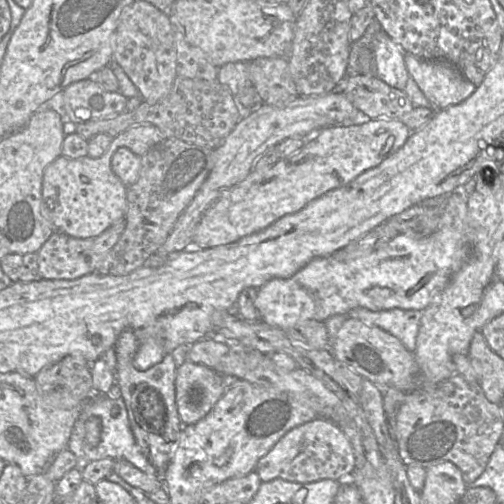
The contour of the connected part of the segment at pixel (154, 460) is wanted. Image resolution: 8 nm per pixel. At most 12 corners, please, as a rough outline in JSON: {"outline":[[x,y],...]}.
{"outline":[[131,329],[114,345],[115,384],[160,478],[183,428],[169,354],[134,366]]}

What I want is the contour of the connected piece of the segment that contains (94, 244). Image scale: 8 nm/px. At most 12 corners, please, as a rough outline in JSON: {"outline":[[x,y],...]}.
{"outline":[[119,220],[100,235],[56,230],[37,251],[42,279],[97,273],[119,240]]}

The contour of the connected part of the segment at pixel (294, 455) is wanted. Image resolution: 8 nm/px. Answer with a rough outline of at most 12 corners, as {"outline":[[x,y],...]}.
{"outline":[[316,418],[287,432],[257,463],[262,482],[353,476],[349,438]]}

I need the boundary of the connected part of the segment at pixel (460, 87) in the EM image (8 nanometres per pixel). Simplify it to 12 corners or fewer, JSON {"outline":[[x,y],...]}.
{"outline":[[405,53],[410,77],[438,109],[477,88],[448,61]]}

